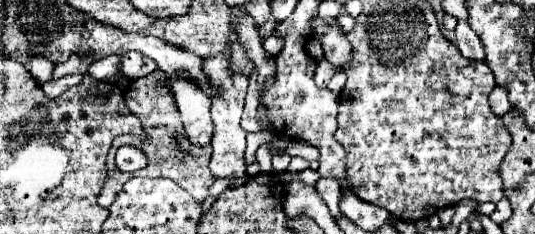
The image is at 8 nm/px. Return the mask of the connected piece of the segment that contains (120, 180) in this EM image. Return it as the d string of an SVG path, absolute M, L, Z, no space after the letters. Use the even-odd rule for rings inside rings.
M161 70L151 72L145 78L139 78L133 82L133 86L129 90L125 90L123 98L125 98L125 106L131 114L135 114L141 120L143 126L143 138L139 136L127 136L121 134L113 140L113 146L107 154L107 180L105 186L99 194L99 204L101 206L111 206L113 198L117 196L117 192L121 190L121 186L131 178L131 176L149 176L149 178L171 178L173 182L177 182L183 190L187 190L189 194L193 194L199 202L205 200L205 196L209 194L211 184L215 182L215 176L209 170L209 160L211 160L211 150L209 146L193 146L189 142L189 138L185 138L185 130L181 126L179 114L177 114L177 104L173 102L173 94L169 94L169 90L161 90L161 86L157 88L157 80L155 78L165 78L165 74ZM123 144L131 144L141 148L147 154L147 166L143 170L137 172L121 172L115 166L115 152L117 148L121 148Z

